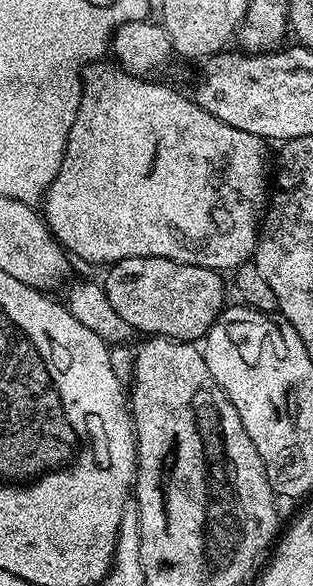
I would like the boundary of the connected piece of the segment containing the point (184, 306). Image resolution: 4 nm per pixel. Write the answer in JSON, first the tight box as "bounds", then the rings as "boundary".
{"bounds":[104,257,227,343],"boundary":[[[129,257],[123,261],[115,261],[109,266],[107,273],[110,274],[104,280],[104,288],[108,303],[112,303],[116,315],[120,315],[120,319],[124,319],[131,330],[138,332],[139,329],[142,335],[171,337],[173,341],[187,343],[201,342],[227,304],[226,289],[222,286],[223,274],[216,269],[196,267],[163,257]]]}

